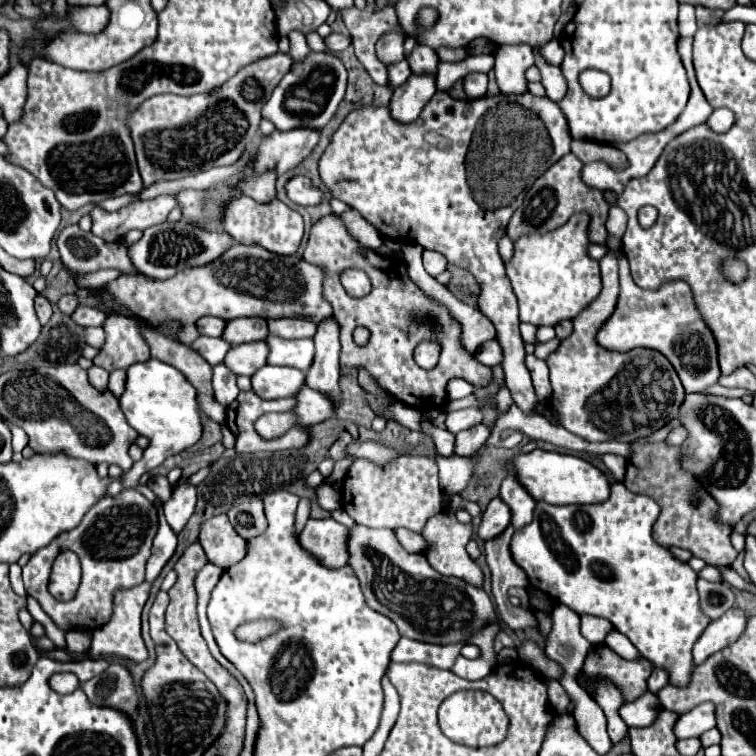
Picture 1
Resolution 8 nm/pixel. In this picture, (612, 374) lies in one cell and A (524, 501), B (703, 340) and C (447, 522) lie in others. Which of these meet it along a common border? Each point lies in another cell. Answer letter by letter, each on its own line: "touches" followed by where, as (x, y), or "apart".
A: apart
B: touches (635, 347)
C: apart

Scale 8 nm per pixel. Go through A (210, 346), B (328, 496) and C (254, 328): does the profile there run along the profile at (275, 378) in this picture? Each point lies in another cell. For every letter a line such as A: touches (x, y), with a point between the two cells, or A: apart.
A: apart
B: apart
C: apart

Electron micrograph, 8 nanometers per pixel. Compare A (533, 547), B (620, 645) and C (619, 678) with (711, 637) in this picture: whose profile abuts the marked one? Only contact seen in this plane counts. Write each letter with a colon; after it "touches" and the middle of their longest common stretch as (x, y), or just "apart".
A: touches (694, 643)
B: apart
C: apart

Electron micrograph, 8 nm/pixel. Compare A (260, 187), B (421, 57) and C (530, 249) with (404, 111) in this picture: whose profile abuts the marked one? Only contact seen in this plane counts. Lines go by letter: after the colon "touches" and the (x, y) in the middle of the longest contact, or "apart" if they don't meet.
A: apart
B: touches (423, 74)
C: apart

